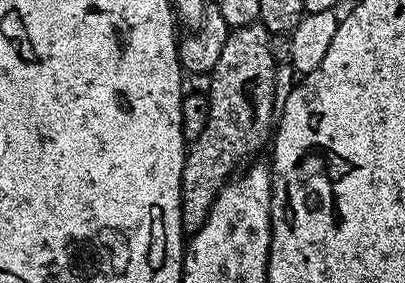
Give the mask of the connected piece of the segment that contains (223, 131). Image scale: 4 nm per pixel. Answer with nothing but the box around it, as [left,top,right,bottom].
[180,21,278,232]

